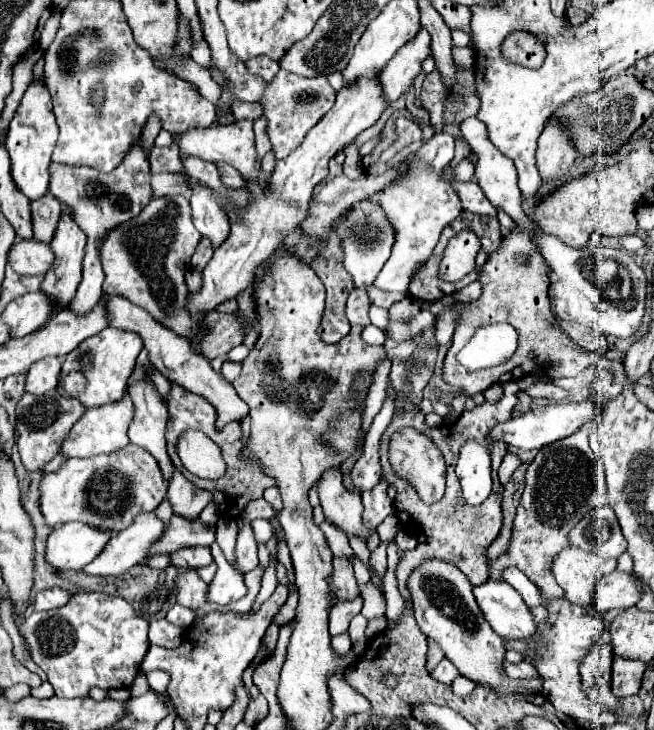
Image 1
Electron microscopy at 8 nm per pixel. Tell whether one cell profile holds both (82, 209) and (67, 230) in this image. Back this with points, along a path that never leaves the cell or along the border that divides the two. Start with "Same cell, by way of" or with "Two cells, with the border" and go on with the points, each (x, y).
Two cells, with the border (63, 205), (69, 206), (72, 209), (77, 225), (84, 230), (87, 236), (80, 284)

